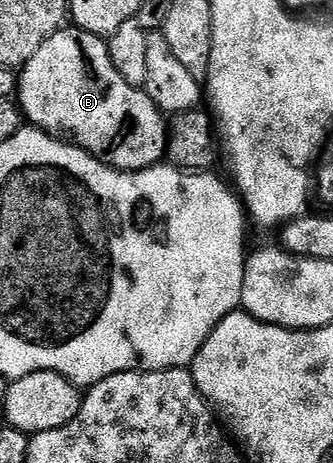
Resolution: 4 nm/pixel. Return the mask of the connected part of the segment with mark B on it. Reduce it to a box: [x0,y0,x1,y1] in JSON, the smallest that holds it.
[19,27,167,171]

